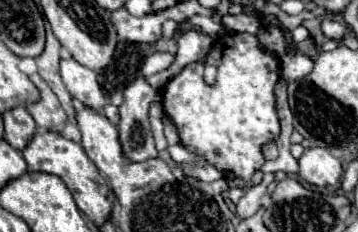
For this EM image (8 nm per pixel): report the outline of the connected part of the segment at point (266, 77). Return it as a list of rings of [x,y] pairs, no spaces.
[[[226,34],[224,38],[216,40],[214,48],[208,54],[206,64],[212,64],[218,70],[214,86],[208,86],[204,82],[202,76],[204,64],[198,62],[188,64],[162,90],[164,114],[176,124],[182,146],[200,152],[212,166],[250,182],[252,174],[260,170],[260,166],[264,164],[262,146],[270,140],[278,140],[280,136],[280,122],[276,116],[276,100],[274,100],[274,86],[280,78],[278,60],[268,50],[260,48],[256,34]]]

